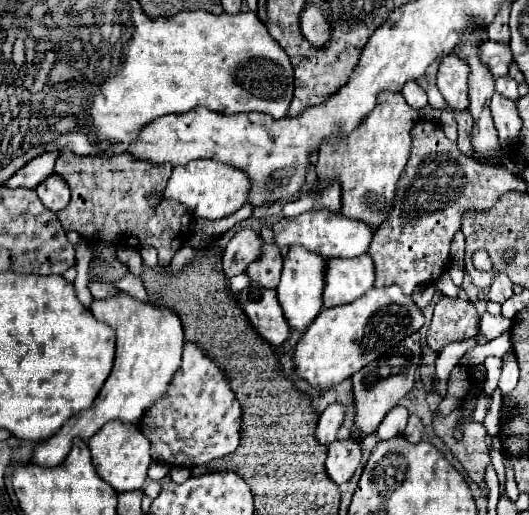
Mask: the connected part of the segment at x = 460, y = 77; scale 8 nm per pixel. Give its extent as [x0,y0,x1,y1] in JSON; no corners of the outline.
[437,54,471,110]

